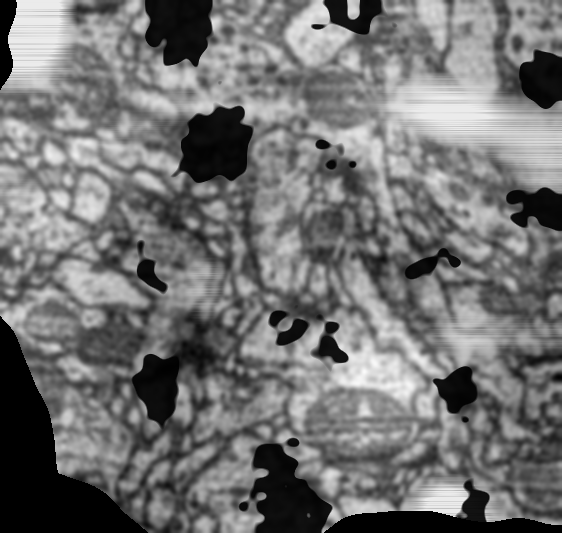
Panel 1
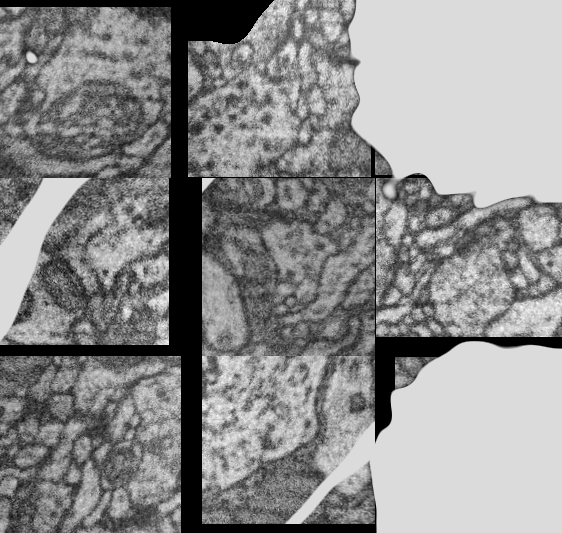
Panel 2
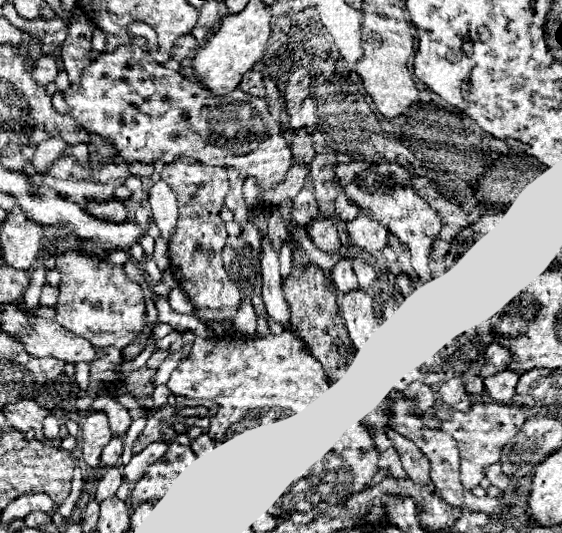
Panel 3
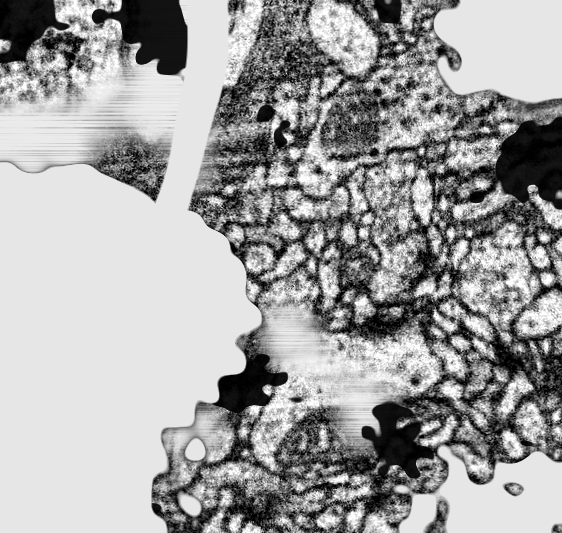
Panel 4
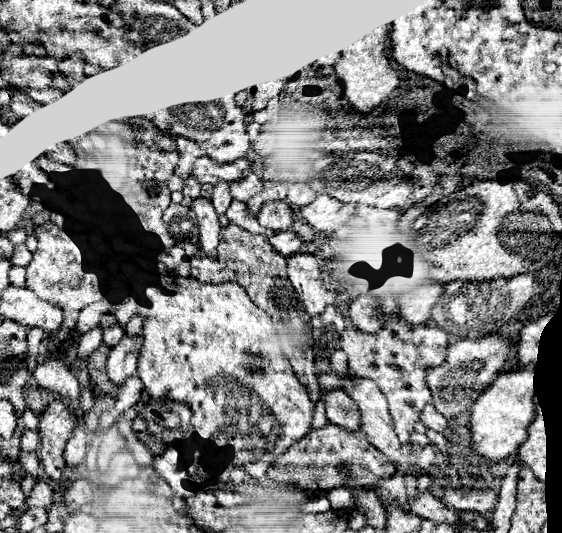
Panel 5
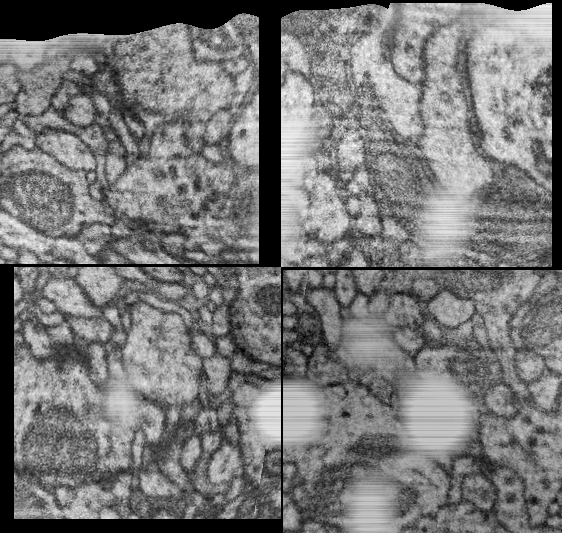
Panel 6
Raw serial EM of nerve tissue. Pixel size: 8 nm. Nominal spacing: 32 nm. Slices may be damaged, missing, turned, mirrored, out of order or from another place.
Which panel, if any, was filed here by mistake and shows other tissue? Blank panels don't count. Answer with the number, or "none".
none

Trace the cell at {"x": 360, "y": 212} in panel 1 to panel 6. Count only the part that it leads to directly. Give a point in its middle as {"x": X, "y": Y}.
{"x": 345, "y": 291}

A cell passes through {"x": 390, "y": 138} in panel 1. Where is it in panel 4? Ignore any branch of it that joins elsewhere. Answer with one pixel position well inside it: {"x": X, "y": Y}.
{"x": 278, "y": 176}

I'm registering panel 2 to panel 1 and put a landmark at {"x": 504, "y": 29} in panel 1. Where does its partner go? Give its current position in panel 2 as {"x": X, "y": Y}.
{"x": 319, "y": 410}

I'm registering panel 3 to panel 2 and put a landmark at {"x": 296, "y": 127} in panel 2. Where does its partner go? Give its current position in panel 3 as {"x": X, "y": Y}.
{"x": 69, "y": 98}

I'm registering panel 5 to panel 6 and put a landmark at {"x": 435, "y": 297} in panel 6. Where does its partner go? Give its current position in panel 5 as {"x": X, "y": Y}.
{"x": 312, "y": 201}

